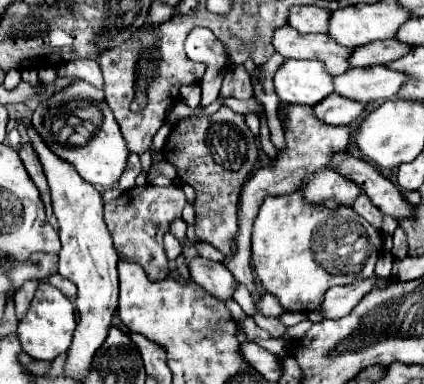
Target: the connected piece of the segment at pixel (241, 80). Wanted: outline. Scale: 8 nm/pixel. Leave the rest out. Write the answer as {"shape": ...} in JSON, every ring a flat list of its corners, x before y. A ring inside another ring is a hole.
{"shape":[[245,65,229,67,225,73,225,79,223,79,221,95,237,97,237,99,249,99,251,93,253,93,253,87,251,87,249,73,247,73]]}

